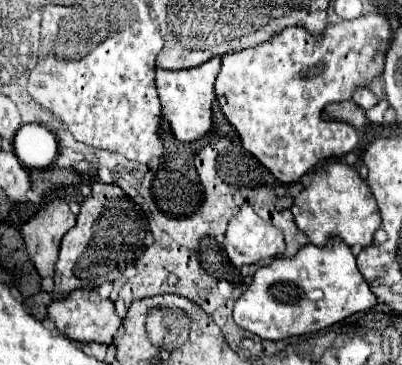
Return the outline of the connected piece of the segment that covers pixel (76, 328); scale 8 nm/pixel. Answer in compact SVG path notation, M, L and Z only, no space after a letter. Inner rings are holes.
M75 290L67 298L53 300L47 308L49 316L55 320L57 328L67 334L67 338L81 342L103 342L111 344L121 326L121 318L115 314L115 302L109 298L101 298L95 290Z

